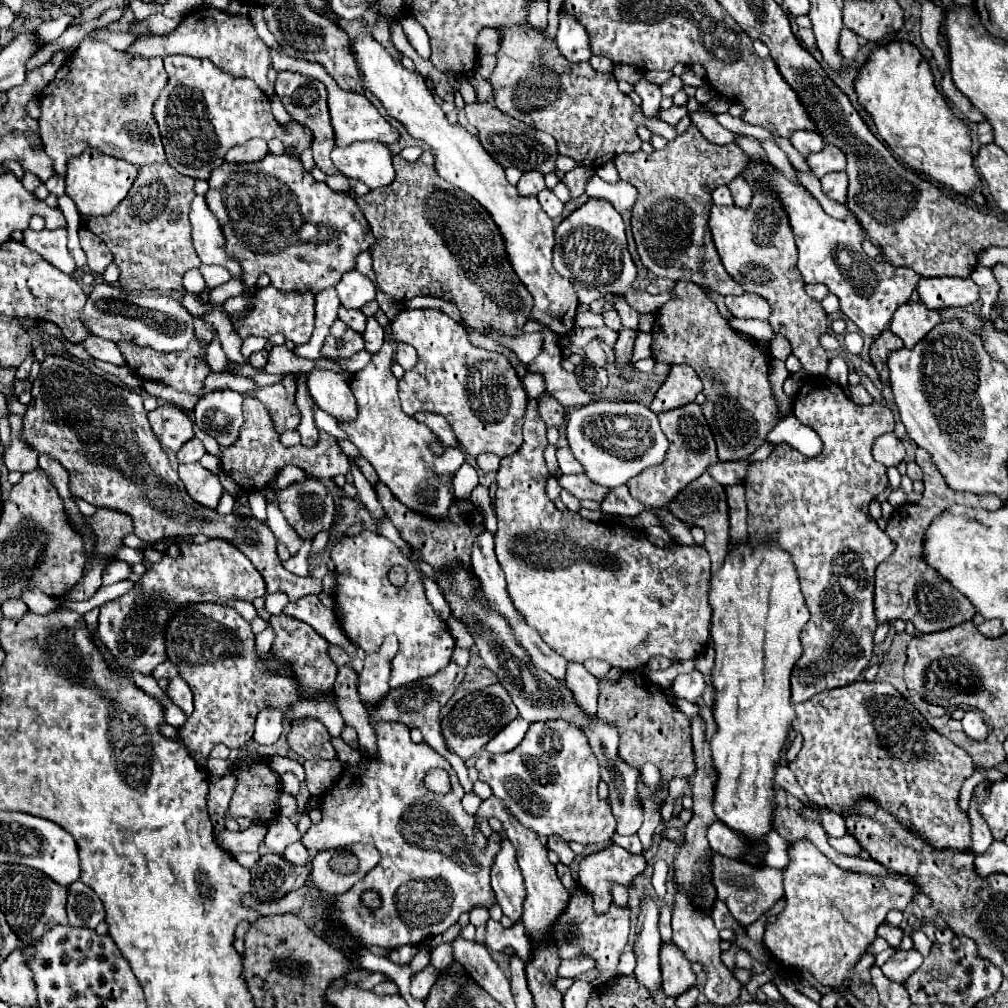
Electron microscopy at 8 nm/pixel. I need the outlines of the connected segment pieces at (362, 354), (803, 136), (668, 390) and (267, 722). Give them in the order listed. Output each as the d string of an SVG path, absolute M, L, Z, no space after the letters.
M365 349L357 352L353 357L348 359L333 359L343 371L354 374L355 372L363 369L371 360L372 354L369 354Z
M797 130L793 136L791 136L791 144L803 154L811 154L811 152L817 152L825 146L825 140L821 140L821 134L817 132L809 132L809 130Z
M673 364L669 376L665 378L665 382L661 384L651 402L651 410L663 412L689 404L701 390L703 390L701 380L689 364Z
M271 708L261 710L259 716L256 717L253 738L260 745L274 744L281 736L283 730L282 723L283 718L281 718L279 710L271 710Z

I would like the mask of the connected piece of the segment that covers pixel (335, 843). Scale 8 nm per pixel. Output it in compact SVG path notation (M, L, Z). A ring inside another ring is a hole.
M383 722L375 726L377 732L377 756L363 758L359 766L345 768L337 786L321 798L321 814L323 820L319 824L313 824L307 834L303 836L303 844L309 850L315 848L343 848L349 844L371 844L379 850L381 860L377 868L365 874L365 880L361 884L355 884L349 888L349 892L343 892L343 896L335 896L323 918L327 922L365 922L365 946L381 946L387 950L411 944L417 946L423 940L437 936L451 928L463 912L469 912L473 906L485 906L489 908L495 904L495 896L489 884L489 870L493 864L493 858L499 850L501 834L493 834L489 838L487 850L479 850L473 844L473 816L469 816L463 806L463 788L457 780L457 774L453 772L453 766L435 752L429 744L415 744L409 738L409 728L399 722ZM431 768L443 768L451 776L451 794L441 796L425 790L423 776ZM363 890L375 890L381 896L381 908L375 910L375 914L367 908L363 908L359 896Z

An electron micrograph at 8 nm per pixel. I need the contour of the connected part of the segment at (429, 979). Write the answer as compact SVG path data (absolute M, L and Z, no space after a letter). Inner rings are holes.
M425 966L421 972L415 972L411 976L411 994L415 1000L425 1000L429 990L433 988L435 980L439 976L439 970L435 966Z

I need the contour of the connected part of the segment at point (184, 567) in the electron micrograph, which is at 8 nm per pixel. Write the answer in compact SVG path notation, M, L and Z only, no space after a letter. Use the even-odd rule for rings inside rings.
M185 540L173 542L163 560L159 564L151 564L147 568L147 572L143 574L143 578L139 580L137 588L129 590L127 594L123 594L119 600L107 602L101 606L101 614L99 614L99 640L103 642L103 646L109 650L109 654L113 656L113 660L119 664L119 668L127 670L127 672L141 672L141 674L151 674L161 662L167 660L165 654L165 626L169 616L175 612L175 608L185 606L185 604L193 604L193 602L215 602L215 604L225 604L225 600L229 596L239 598L239 600L253 600L257 596L265 596L267 588L263 582L263 576L255 570L255 566L245 560L245 556L231 546L225 540L207 540L205 544L189 544Z

